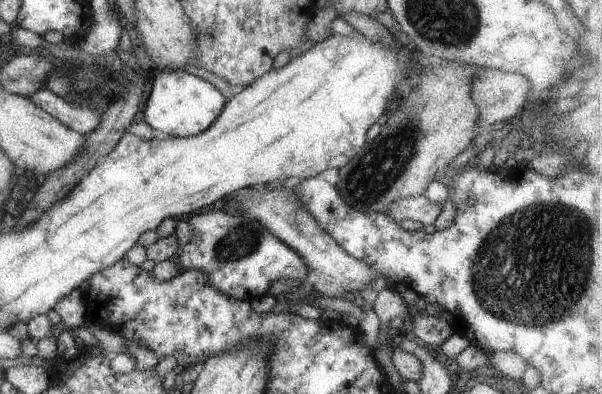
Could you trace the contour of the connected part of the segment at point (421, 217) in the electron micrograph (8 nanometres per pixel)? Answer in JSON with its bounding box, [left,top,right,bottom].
[386,195,443,225]

